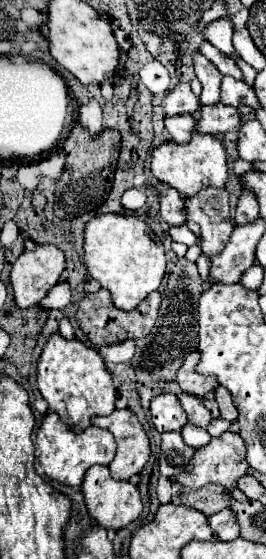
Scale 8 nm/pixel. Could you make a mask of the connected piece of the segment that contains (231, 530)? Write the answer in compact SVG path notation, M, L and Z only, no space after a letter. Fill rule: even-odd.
M228 508L212 514L208 518L208 524L216 532L218 540L234 540L240 534L240 528L238 528L238 524L236 524L236 520L234 520L234 516L232 516L232 512Z

